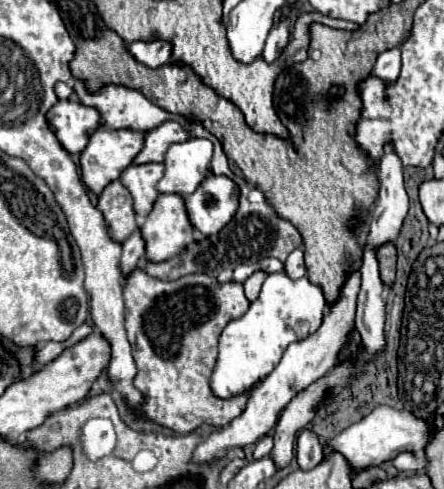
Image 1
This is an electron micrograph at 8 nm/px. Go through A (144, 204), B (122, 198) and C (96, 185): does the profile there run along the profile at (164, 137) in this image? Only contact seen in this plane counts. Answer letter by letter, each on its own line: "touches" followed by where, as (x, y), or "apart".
A: touches (148, 162)
B: apart
C: touches (140, 149)

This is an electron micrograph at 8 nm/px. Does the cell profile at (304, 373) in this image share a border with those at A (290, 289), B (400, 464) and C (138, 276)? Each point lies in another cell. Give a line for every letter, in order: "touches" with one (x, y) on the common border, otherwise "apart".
A: touches (297, 340)
B: apart
C: touches (242, 411)

